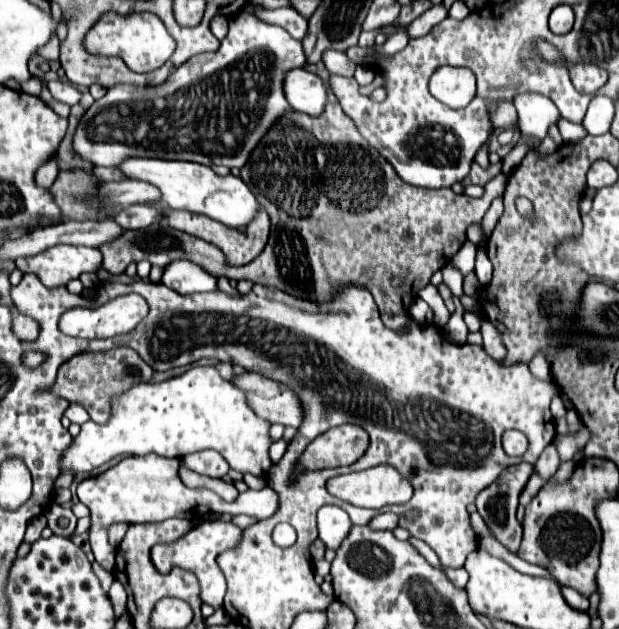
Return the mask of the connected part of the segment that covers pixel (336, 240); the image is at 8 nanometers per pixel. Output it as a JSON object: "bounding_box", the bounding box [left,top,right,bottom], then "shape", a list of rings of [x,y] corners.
{"bounding_box":[99,102,505,332],"shape":[[[329,102],[323,116],[319,118],[289,112],[285,120],[267,132],[263,144],[255,148],[249,162],[241,168],[241,178],[251,188],[251,192],[255,192],[257,200],[263,202],[263,208],[271,216],[271,242],[253,262],[239,268],[231,266],[217,246],[183,234],[167,224],[155,224],[145,230],[127,230],[123,240],[115,240],[115,244],[99,248],[103,254],[103,268],[109,274],[123,274],[129,262],[143,258],[163,268],[175,260],[191,260],[215,278],[223,276],[237,282],[249,280],[253,284],[271,286],[311,302],[331,302],[335,298],[335,284],[339,288],[345,284],[359,284],[373,294],[383,324],[395,332],[403,332],[403,328],[409,324],[409,308],[415,302],[417,292],[429,284],[433,272],[449,264],[449,260],[467,240],[467,226],[479,222],[491,200],[501,196],[505,188],[503,174],[497,174],[485,184],[485,194],[481,198],[455,194],[451,188],[427,190],[405,184],[399,174],[395,174],[393,166],[371,144],[367,144],[353,120],[341,110],[337,102]]]}

